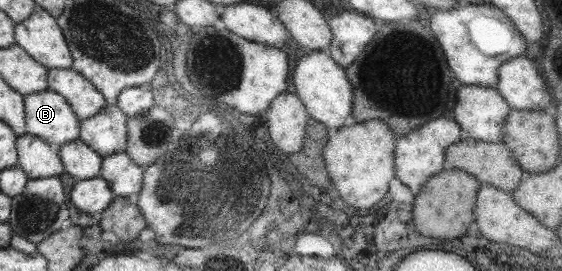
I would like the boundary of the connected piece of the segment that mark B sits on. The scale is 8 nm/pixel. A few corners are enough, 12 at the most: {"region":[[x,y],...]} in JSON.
{"region":[[54,91],[23,96],[25,133],[56,150],[80,121]]}

